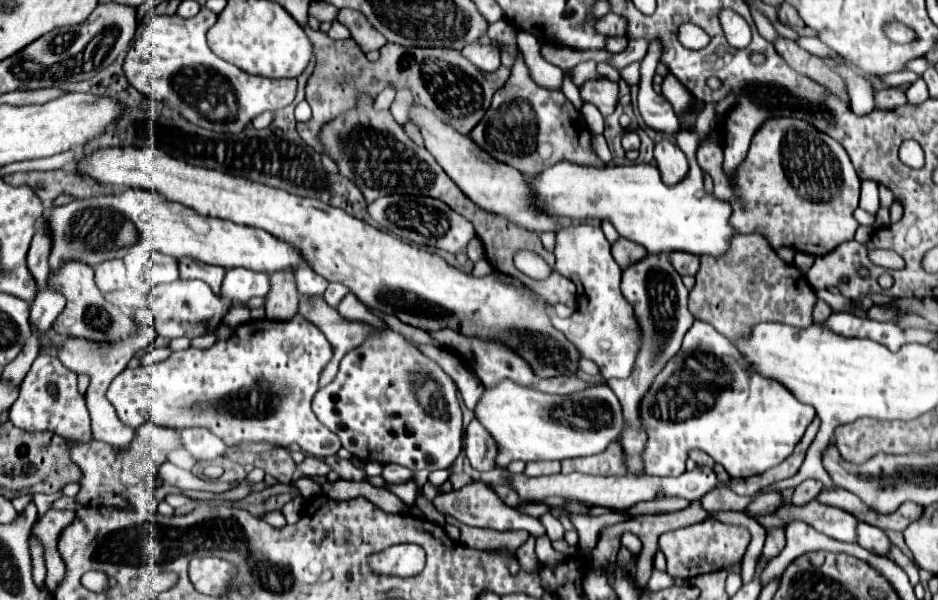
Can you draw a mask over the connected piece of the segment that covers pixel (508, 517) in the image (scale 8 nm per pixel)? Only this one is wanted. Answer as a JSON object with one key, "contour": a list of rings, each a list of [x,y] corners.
{"contour":[[[471,482],[467,486],[463,486],[461,490],[453,490],[449,494],[439,494],[435,496],[433,500],[435,508],[443,514],[451,514],[453,518],[457,518],[459,522],[463,524],[469,524],[469,526],[479,526],[479,528],[493,528],[493,530],[527,530],[531,532],[533,538],[539,538],[545,534],[545,528],[543,524],[539,522],[539,518],[535,516],[529,516],[525,512],[519,512],[511,506],[507,506],[497,494],[495,490],[485,484],[485,482]]]}

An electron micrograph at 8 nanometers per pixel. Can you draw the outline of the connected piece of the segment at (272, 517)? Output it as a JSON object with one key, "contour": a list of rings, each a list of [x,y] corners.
{"contour":[[[271,510],[271,512],[265,512],[261,518],[278,529],[287,524],[285,516],[283,516],[283,512],[281,512],[281,510]]]}

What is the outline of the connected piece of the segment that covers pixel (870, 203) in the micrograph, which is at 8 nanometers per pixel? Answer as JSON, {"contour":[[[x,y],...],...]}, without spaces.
{"contour":[[[863,180],[861,182],[861,202],[859,208],[875,214],[879,210],[879,192],[877,192],[877,184],[873,180]]]}

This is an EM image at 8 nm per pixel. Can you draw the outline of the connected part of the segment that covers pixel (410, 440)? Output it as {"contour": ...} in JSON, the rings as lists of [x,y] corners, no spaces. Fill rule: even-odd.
{"contour":[[[375,328],[361,346],[341,360],[333,384],[315,394],[313,412],[323,426],[339,436],[343,448],[361,462],[393,462],[409,470],[439,470],[449,468],[461,452],[463,426],[455,382],[437,362],[391,328]],[[417,376],[441,384],[445,406],[433,406],[433,414],[415,398],[413,380]]]}

